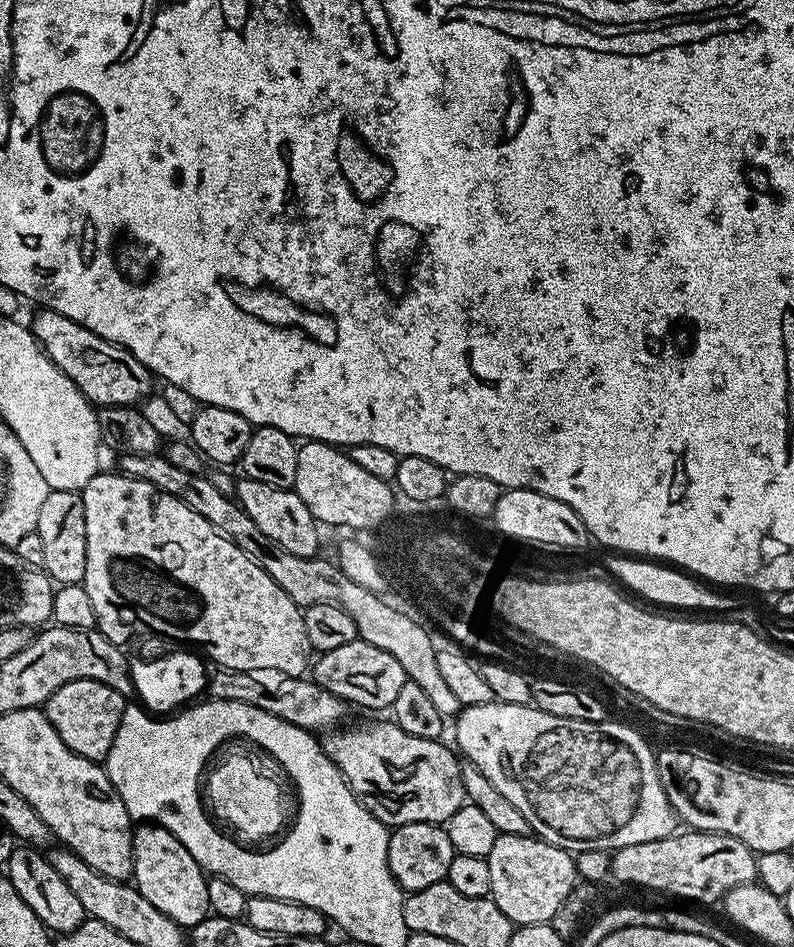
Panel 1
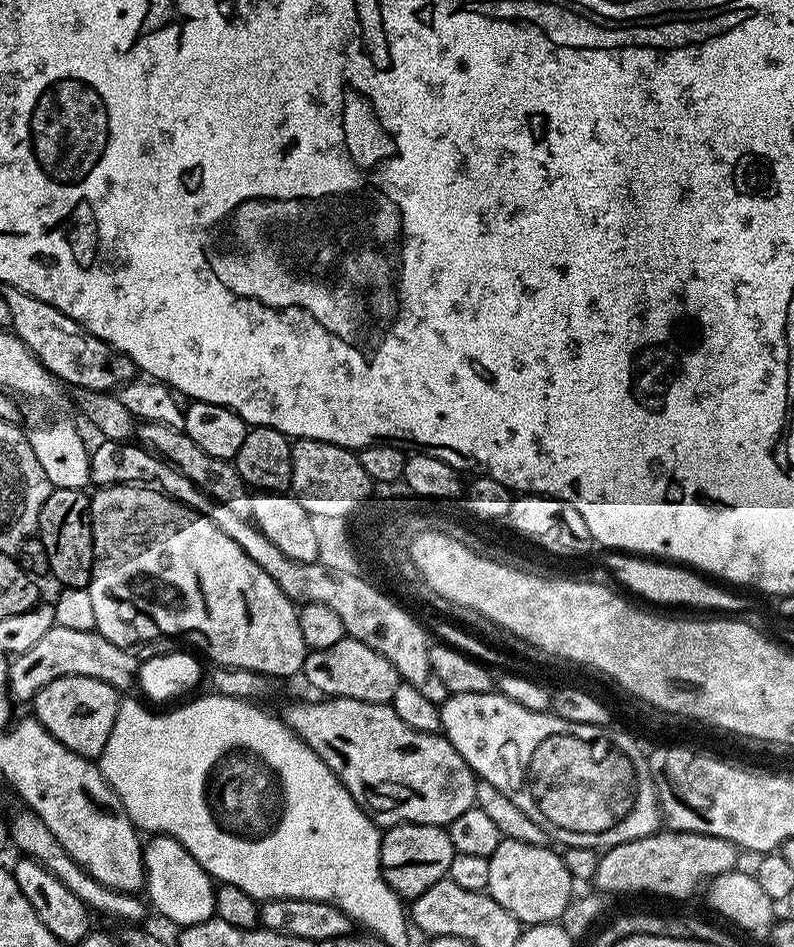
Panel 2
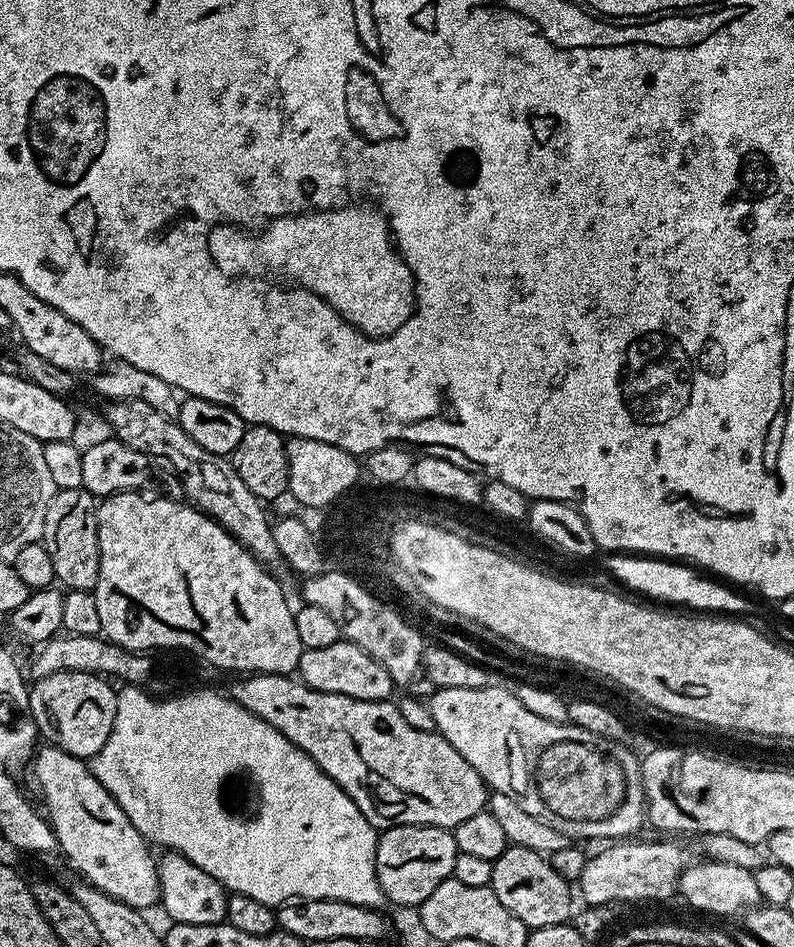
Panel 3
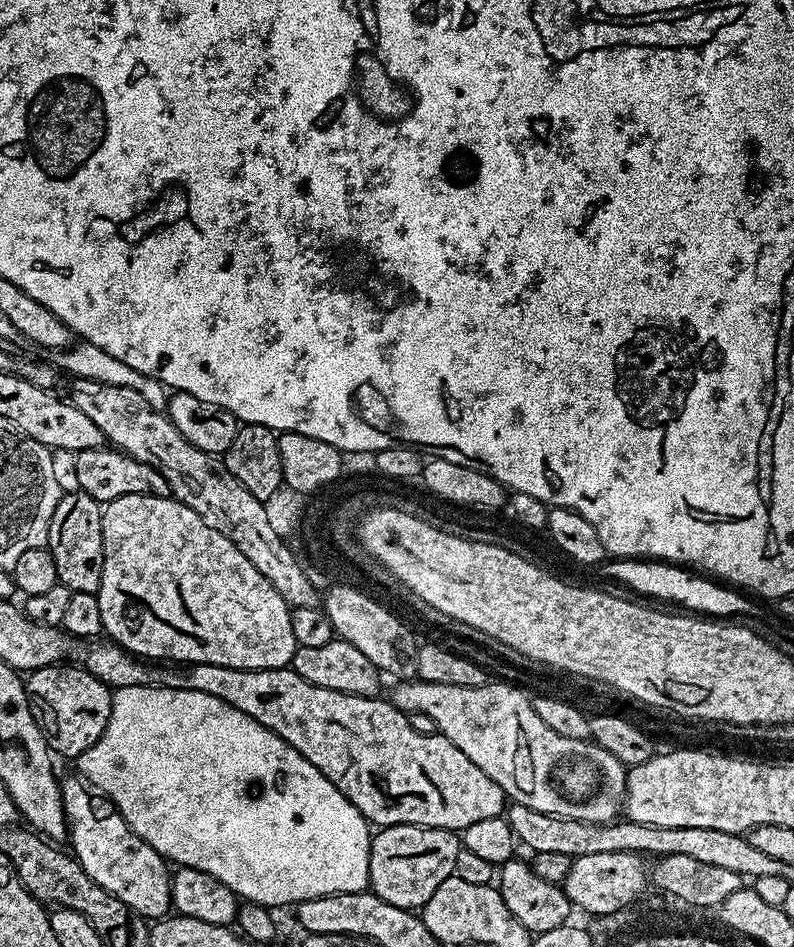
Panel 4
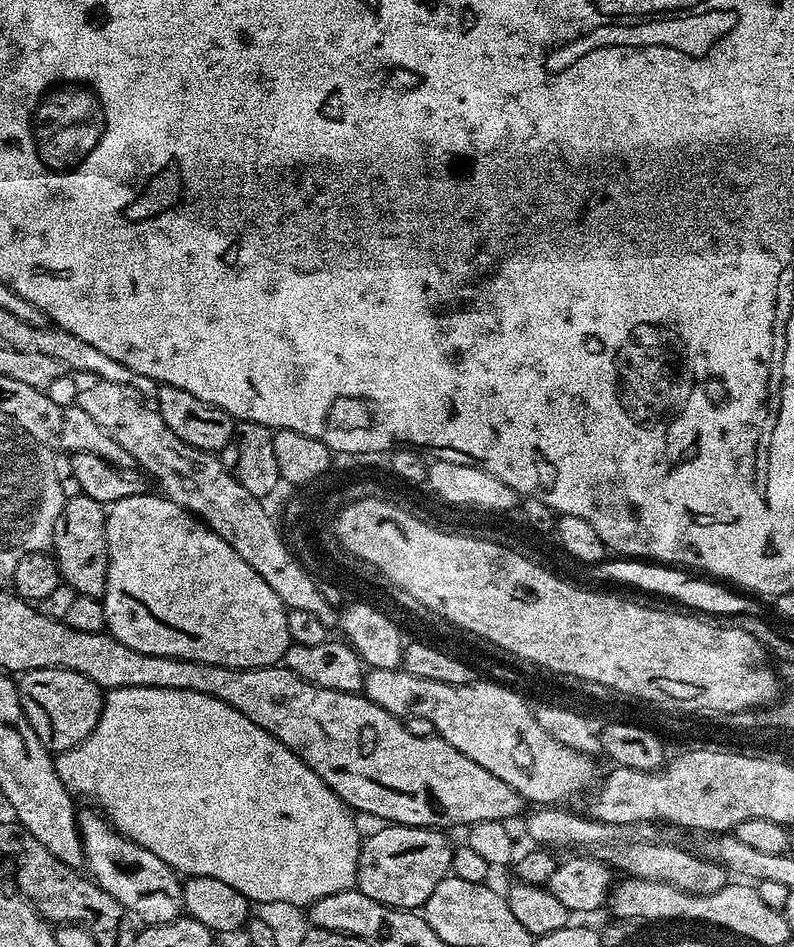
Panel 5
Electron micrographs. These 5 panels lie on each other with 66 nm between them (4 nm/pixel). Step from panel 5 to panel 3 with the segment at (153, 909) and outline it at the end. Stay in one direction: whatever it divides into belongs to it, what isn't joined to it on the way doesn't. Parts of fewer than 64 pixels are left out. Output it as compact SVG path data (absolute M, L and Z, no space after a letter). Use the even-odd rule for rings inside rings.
M44 746L37 751L30 772L36 775L36 784L44 795L42 808L52 825L59 851L72 863L73 870L80 875L77 877L131 908L157 907L160 904L157 857L152 857L149 841L126 818L122 806L94 778L91 767L60 748Z

